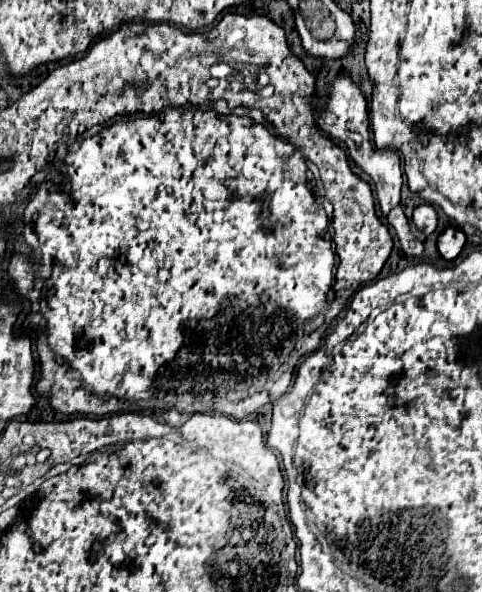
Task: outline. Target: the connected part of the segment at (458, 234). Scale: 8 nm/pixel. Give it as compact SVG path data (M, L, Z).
M447 228L441 236L439 236L439 240L437 240L437 248L439 248L439 252L441 252L441 256L445 258L445 260L453 260L453 258L457 258L459 256L459 252L461 252L461 248L463 248L463 244L465 244L465 234L463 234L463 230L461 228Z

